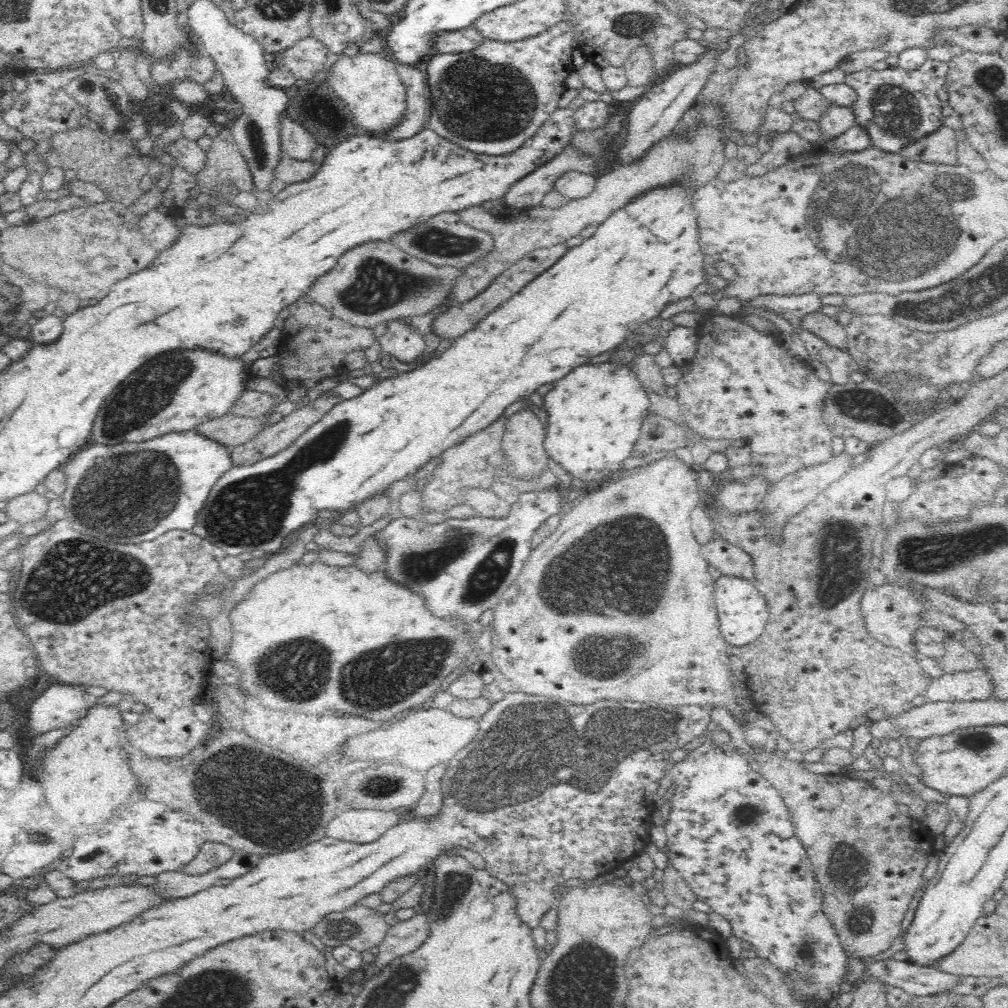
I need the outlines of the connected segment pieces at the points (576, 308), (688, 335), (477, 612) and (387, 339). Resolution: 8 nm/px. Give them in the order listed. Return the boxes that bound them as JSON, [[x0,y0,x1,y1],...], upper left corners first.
[[190,186,708,556],[663,326,698,365],[376,492,562,624],[380,321,424,362]]

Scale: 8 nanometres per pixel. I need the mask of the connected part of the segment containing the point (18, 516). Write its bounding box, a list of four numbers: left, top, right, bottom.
[5,492,48,525]

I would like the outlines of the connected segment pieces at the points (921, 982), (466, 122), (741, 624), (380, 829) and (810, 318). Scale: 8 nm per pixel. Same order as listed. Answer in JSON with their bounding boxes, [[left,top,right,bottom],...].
[[867,957,958,995],[426,22,577,156],[714,576,769,646],[326,810,398,844],[800,311,848,352]]

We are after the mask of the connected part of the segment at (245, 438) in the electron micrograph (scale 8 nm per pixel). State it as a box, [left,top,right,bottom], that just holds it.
[196,412,268,448]

